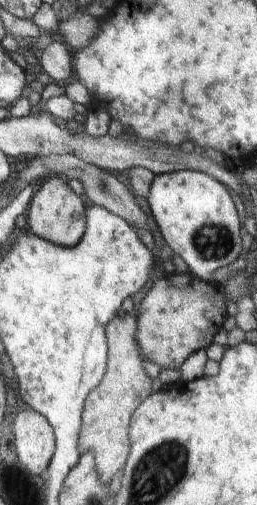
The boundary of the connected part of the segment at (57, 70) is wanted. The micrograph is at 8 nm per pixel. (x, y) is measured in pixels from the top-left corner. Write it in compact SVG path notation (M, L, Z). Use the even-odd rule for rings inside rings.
M55 41L44 52L41 70L49 80L65 84L75 72L74 61L69 48L63 42Z

